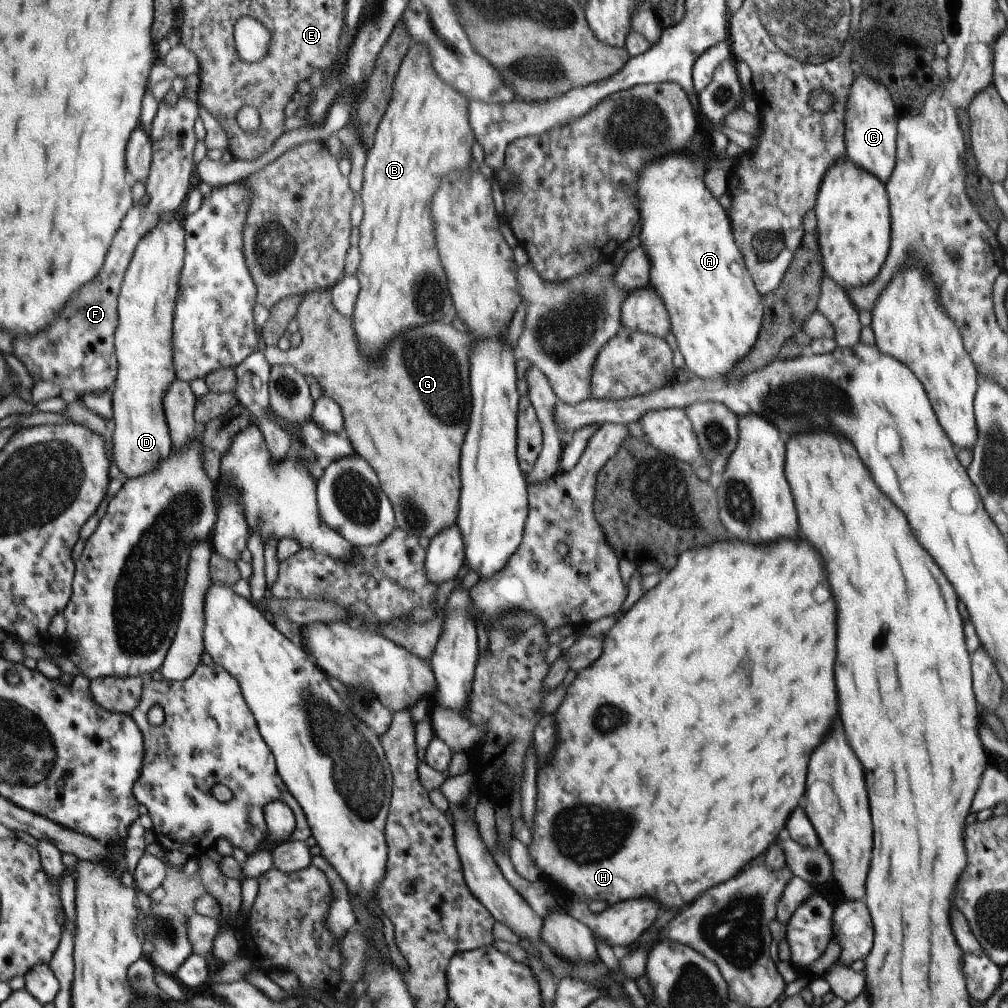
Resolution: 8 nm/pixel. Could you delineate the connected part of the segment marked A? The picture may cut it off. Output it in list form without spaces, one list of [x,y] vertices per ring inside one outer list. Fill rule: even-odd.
[[[697,129],[697,134],[693,136],[691,144],[685,148],[685,150],[677,150],[677,152],[671,152],[671,154],[665,154],[665,156],[659,156],[657,160],[645,164],[645,168],[641,168],[639,172],[639,178],[637,178],[637,192],[635,192],[635,200],[637,200],[637,212],[641,208],[641,214],[643,216],[643,226],[639,228],[639,242],[641,242],[641,248],[643,252],[647,254],[649,258],[649,281],[648,287],[659,296],[659,300],[665,311],[667,312],[669,323],[671,324],[671,333],[675,338],[677,344],[677,350],[683,356],[685,364],[685,370],[692,372],[694,377],[707,380],[711,378],[713,374],[718,374],[722,378],[726,378],[728,372],[739,362],[739,360],[745,358],[745,354],[749,354],[749,350],[753,348],[755,340],[759,334],[759,328],[761,328],[761,320],[763,320],[763,305],[761,304],[760,295],[754,288],[753,282],[749,272],[745,269],[743,258],[740,256],[739,250],[733,241],[730,224],[728,222],[728,216],[726,210],[723,210],[719,205],[719,202],[709,194],[709,190],[703,186],[703,174],[705,174],[705,168],[707,168],[707,160],[709,156],[712,156],[712,152],[707,152],[705,148],[705,140],[707,136]]]

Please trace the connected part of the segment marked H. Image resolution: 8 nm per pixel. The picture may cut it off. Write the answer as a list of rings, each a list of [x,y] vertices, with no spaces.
[[[785,538],[785,540],[777,540],[777,542],[769,542],[769,544],[749,544],[749,542],[737,542],[737,540],[735,540],[735,542],[733,542],[733,540],[731,540],[731,539],[723,539],[723,540],[720,540],[720,541],[713,541],[713,542],[712,542],[712,543],[709,543],[709,544],[708,544],[708,545],[701,545],[701,546],[700,546],[700,547],[697,547],[697,548],[692,548],[692,549],[689,549],[689,550],[686,550],[686,551],[683,551],[683,552],[682,552],[682,553],[681,553],[681,554],[680,554],[680,555],[679,555],[679,556],[678,556],[678,558],[677,558],[677,560],[676,560],[676,561],[675,561],[675,564],[674,564],[674,567],[673,567],[673,568],[670,568],[670,569],[669,569],[669,572],[666,572],[666,573],[664,573],[664,574],[662,574],[662,575],[661,575],[661,579],[660,579],[660,581],[659,581],[659,582],[658,582],[658,583],[657,583],[657,585],[656,585],[656,586],[654,586],[654,587],[653,587],[653,588],[652,588],[652,589],[650,589],[650,590],[648,590],[648,591],[645,591],[645,592],[644,592],[644,593],[643,593],[643,594],[642,594],[642,596],[641,596],[641,597],[640,597],[640,598],[639,598],[639,599],[638,599],[638,600],[637,600],[637,601],[636,601],[636,602],[635,602],[635,603],[634,603],[634,604],[633,604],[633,605],[632,605],[632,606],[631,606],[631,607],[630,607],[630,608],[629,608],[629,610],[628,610],[628,611],[627,611],[627,612],[625,612],[625,614],[623,614],[623,617],[621,617],[621,618],[619,618],[619,620],[617,620],[617,622],[615,622],[615,624],[614,624],[614,626],[613,626],[613,627],[611,627],[611,628],[610,628],[610,629],[609,629],[609,630],[608,630],[608,632],[607,632],[607,633],[606,633],[606,634],[604,634],[604,635],[603,635],[603,636],[602,636],[602,651],[601,651],[601,654],[600,654],[600,657],[599,657],[599,658],[597,658],[597,660],[596,660],[596,661],[595,661],[595,662],[594,662],[594,663],[593,663],[593,664],[592,664],[592,665],[589,665],[589,666],[588,666],[588,667],[585,667],[585,668],[584,668],[584,669],[579,669],[579,670],[578,670],[578,671],[577,671],[577,672],[576,672],[576,674],[577,674],[577,676],[576,676],[576,677],[575,677],[575,678],[574,678],[574,679],[573,679],[573,680],[572,680],[572,682],[570,682],[570,683],[569,683],[569,684],[568,684],[568,687],[567,687],[567,688],[566,688],[566,693],[565,693],[565,696],[564,696],[564,699],[563,699],[563,701],[562,701],[562,702],[561,702],[561,703],[560,703],[560,705],[559,705],[559,706],[558,706],[558,708],[557,708],[557,710],[556,710],[556,711],[555,711],[555,712],[554,712],[554,713],[553,713],[553,716],[554,716],[554,723],[555,723],[555,724],[556,724],[556,739],[557,739],[557,740],[558,740],[558,741],[557,741],[557,742],[556,742],[556,747],[555,747],[555,748],[554,748],[554,752],[553,752],[553,753],[552,753],[552,756],[551,756],[551,757],[550,757],[550,760],[549,760],[549,761],[548,761],[548,762],[547,762],[547,763],[545,763],[545,764],[544,764],[544,765],[542,765],[542,766],[541,766],[541,767],[539,767],[539,768],[537,768],[537,774],[536,774],[536,799],[535,799],[535,804],[534,804],[534,805],[535,805],[535,808],[534,808],[534,815],[533,815],[533,818],[532,818],[532,819],[533,819],[533,822],[534,822],[534,829],[533,829],[533,830],[532,830],[532,831],[530,831],[530,833],[531,833],[531,836],[532,836],[532,837],[531,837],[531,838],[532,838],[532,844],[531,844],[531,847],[530,847],[530,848],[528,848],[528,853],[529,853],[529,854],[530,854],[530,857],[531,857],[531,858],[532,858],[532,859],[533,859],[533,862],[534,862],[534,863],[535,863],[535,864],[536,864],[536,865],[537,865],[537,866],[538,866],[538,867],[539,867],[539,868],[540,868],[540,870],[541,870],[541,875],[542,875],[542,879],[544,879],[544,881],[547,881],[547,882],[548,882],[548,883],[554,883],[554,884],[555,884],[555,885],[556,885],[556,884],[557,884],[557,885],[559,885],[559,886],[560,886],[560,887],[563,887],[563,888],[567,888],[567,889],[563,889],[563,890],[564,890],[564,892],[563,892],[563,893],[566,893],[566,892],[565,892],[565,890],[571,890],[571,892],[573,892],[573,894],[577,894],[577,896],[584,896],[584,897],[585,897],[585,898],[588,898],[588,900],[590,900],[590,901],[592,901],[592,900],[595,900],[595,899],[599,899],[599,900],[600,900],[600,901],[601,901],[601,900],[603,900],[603,901],[604,901],[604,902],[607,902],[607,904],[609,904],[609,905],[611,905],[611,904],[613,904],[613,902],[619,902],[619,900],[631,900],[631,898],[643,898],[643,896],[649,896],[649,898],[655,898],[655,900],[657,900],[657,902],[659,902],[659,904],[661,904],[661,906],[669,906],[669,908],[681,908],[681,906],[685,906],[685,904],[689,904],[689,902],[691,902],[691,900],[695,900],[695,898],[697,898],[697,896],[699,896],[699,894],[701,894],[701,892],[703,892],[703,890],[707,890],[707,888],[711,888],[711,886],[715,886],[715,884],[719,884],[719,882],[723,882],[723,880],[727,880],[727,878],[731,878],[731,876],[735,876],[735,874],[737,874],[737,872],[739,872],[739,870],[741,870],[741,868],[743,868],[743,866],[745,866],[745,864],[747,864],[747,862],[749,862],[749,860],[753,860],[753,858],[755,858],[755,856],[759,856],[759,854],[761,854],[761,852],[765,852],[765,848],[767,848],[767,846],[769,846],[769,844],[773,844],[773,842],[775,842],[775,836],[777,836],[777,834],[779,834],[779,830],[781,830],[781,828],[783,828],[783,826],[785,826],[785,820],[787,820],[787,816],[789,816],[789,814],[791,814],[791,810],[793,810],[793,808],[795,808],[795,806],[797,806],[797,804],[799,804],[799,798],[801,798],[801,796],[803,796],[803,788],[805,788],[805,786],[803,786],[803,782],[805,782],[805,764],[807,764],[807,760],[809,760],[809,754],[811,754],[811,752],[813,752],[813,750],[815,750],[815,748],[817,748],[817,744],[821,744],[821,740],[823,740],[823,738],[825,738],[825,734],[827,734],[827,730],[829,730],[829,728],[831,728],[831,724],[833,724],[833,720],[835,720],[835,716],[837,716],[837,696],[835,696],[835,686],[833,686],[833,656],[835,656],[835,604],[833,604],[833,598],[831,598],[831,592],[829,592],[829,582],[827,582],[827,576],[825,576],[825,568],[823,568],[823,562],[821,562],[821,556],[819,556],[819,558],[817,558],[817,552],[815,552],[815,550],[813,550],[813,548],[811,548],[811,546],[809,546],[809,544],[807,544],[807,542],[805,542],[805,540],[799,540],[799,538],[795,538],[795,540],[793,540],[793,538]]]

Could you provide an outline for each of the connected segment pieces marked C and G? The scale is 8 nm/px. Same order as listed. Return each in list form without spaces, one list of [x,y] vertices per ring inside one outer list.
[[[857,72],[853,75],[853,82],[849,88],[849,98],[845,102],[843,140],[845,157],[853,162],[857,168],[875,176],[881,184],[889,179],[896,162],[896,121],[891,98],[887,90],[871,80],[867,74]]]
[[[327,289],[303,293],[294,317],[301,338],[299,344],[291,345],[285,351],[271,346],[265,348],[262,354],[265,354],[270,367],[293,366],[299,374],[315,379],[321,393],[329,396],[341,408],[342,428],[351,440],[353,450],[375,470],[381,489],[393,506],[395,527],[417,538],[423,536],[431,539],[443,528],[456,524],[459,448],[469,416],[467,352],[471,346],[471,335],[468,332],[457,332],[452,326],[441,322],[413,326],[399,332],[389,342],[381,358],[371,362],[361,356],[351,321],[333,308],[329,294]]]

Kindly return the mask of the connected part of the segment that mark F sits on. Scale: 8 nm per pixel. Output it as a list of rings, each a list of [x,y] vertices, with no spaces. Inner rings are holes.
[[[179,97],[175,104],[158,100],[157,112],[148,134],[151,162],[145,184],[145,200],[133,203],[125,212],[97,278],[89,284],[83,284],[81,290],[71,296],[53,324],[37,332],[35,340],[33,336],[15,338],[15,356],[27,366],[33,382],[52,381],[65,392],[75,392],[85,400],[105,392],[113,385],[116,374],[114,331],[117,327],[117,298],[123,276],[141,236],[145,236],[145,232],[159,222],[159,215],[179,208],[187,197],[193,174],[192,153],[196,143],[193,125],[197,116],[197,104],[188,98]]]

